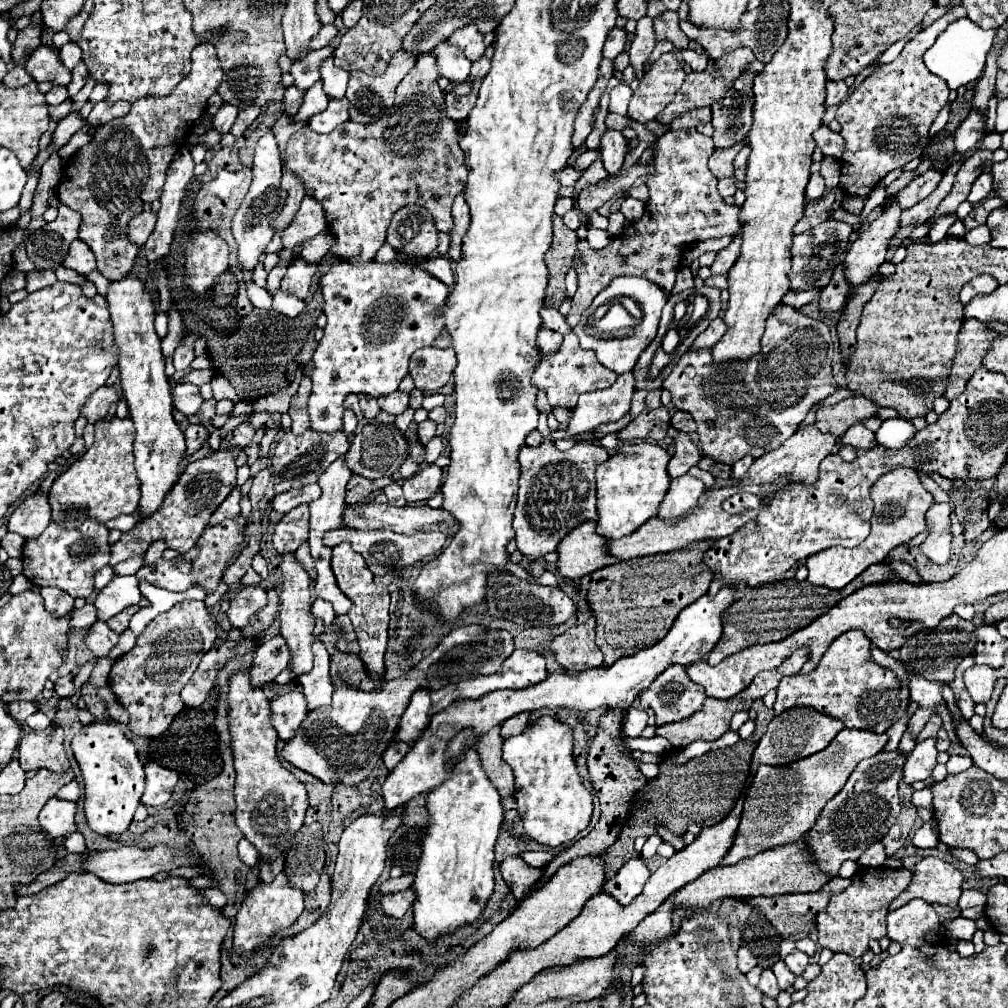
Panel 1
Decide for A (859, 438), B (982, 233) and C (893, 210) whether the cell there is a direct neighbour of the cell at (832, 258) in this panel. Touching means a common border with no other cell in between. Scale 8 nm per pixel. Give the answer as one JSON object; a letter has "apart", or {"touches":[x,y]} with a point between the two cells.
{"A":"apart","B":"apart","C":{"touches":[846,251]}}

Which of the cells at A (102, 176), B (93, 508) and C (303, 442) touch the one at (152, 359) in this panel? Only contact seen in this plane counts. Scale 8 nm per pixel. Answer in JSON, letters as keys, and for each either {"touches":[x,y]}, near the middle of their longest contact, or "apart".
{"A":{"touches":[119,279]},"B":{"touches":[134,464]},"C":"apart"}

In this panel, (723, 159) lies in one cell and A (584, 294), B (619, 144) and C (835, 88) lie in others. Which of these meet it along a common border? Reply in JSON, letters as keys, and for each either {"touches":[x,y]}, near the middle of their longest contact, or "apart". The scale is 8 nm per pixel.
{"A":{"touches":[708,166]},"B":"apart","C":"apart"}

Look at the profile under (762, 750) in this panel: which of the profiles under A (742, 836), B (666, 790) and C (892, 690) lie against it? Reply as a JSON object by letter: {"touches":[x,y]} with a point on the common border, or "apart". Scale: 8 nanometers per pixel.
{"A":{"touches":[803,757]},"B":{"touches":[759,741]},"C":{"touches":[815,710]}}

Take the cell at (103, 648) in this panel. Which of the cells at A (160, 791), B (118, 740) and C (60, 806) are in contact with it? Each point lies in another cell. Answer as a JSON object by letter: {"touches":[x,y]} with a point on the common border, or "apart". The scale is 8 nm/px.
{"A":"apart","B":"apart","C":"apart"}

